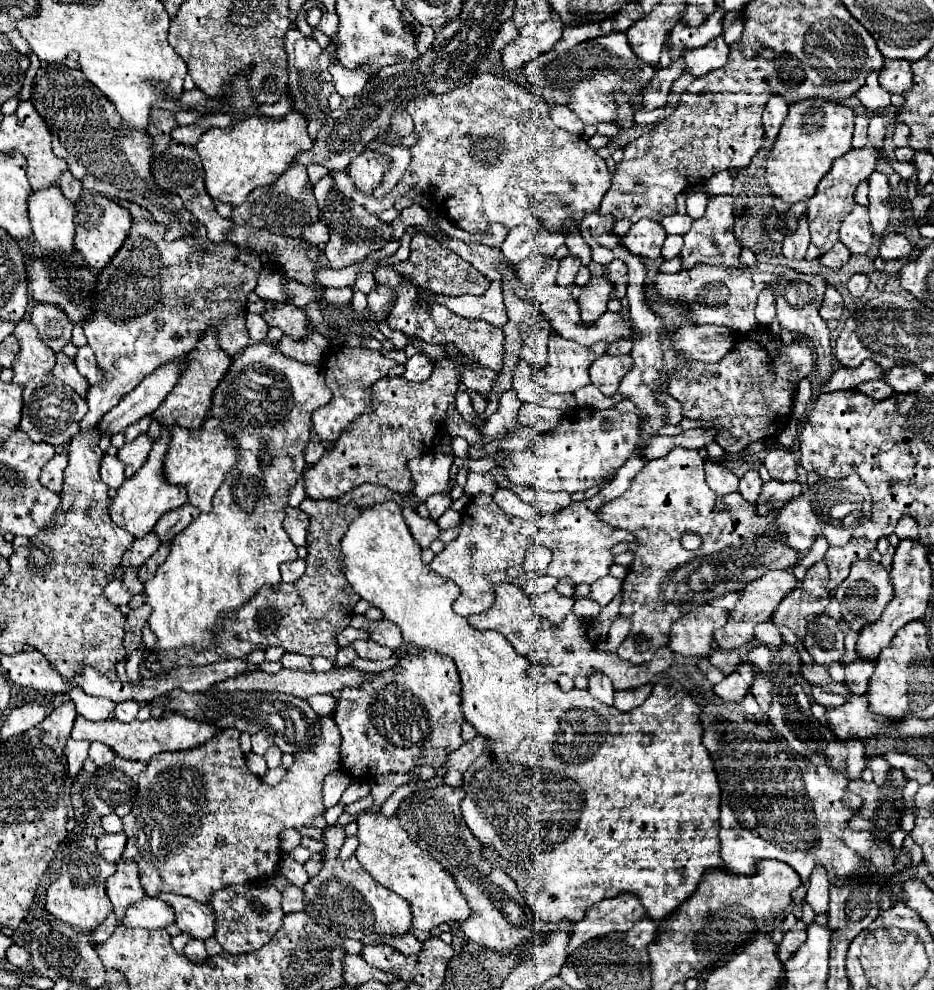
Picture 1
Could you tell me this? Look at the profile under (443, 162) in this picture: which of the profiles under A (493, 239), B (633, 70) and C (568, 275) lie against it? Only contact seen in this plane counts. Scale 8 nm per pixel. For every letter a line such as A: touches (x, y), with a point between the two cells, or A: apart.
A: touches (494, 223)
B: touches (543, 98)
C: touches (576, 257)

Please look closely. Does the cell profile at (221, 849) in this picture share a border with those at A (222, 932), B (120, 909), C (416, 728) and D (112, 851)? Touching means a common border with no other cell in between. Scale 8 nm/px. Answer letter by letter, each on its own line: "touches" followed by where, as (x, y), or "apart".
A: touches (235, 885)
B: touches (137, 872)
C: touches (340, 740)
D: touches (125, 843)

